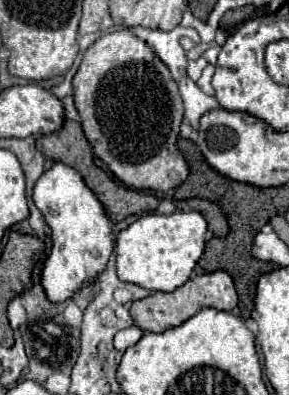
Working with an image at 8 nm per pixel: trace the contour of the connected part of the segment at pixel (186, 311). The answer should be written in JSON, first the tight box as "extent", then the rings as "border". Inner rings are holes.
{"extent":[131,271,237,333],"border":[[[213,271],[205,275],[195,275],[191,277],[181,289],[175,289],[173,293],[151,293],[145,299],[137,299],[131,305],[131,317],[135,325],[143,331],[153,331],[153,333],[163,333],[171,327],[181,325],[195,313],[199,313],[205,307],[215,307],[219,311],[231,311],[237,305],[237,291],[233,287],[233,279],[225,271]]]}

